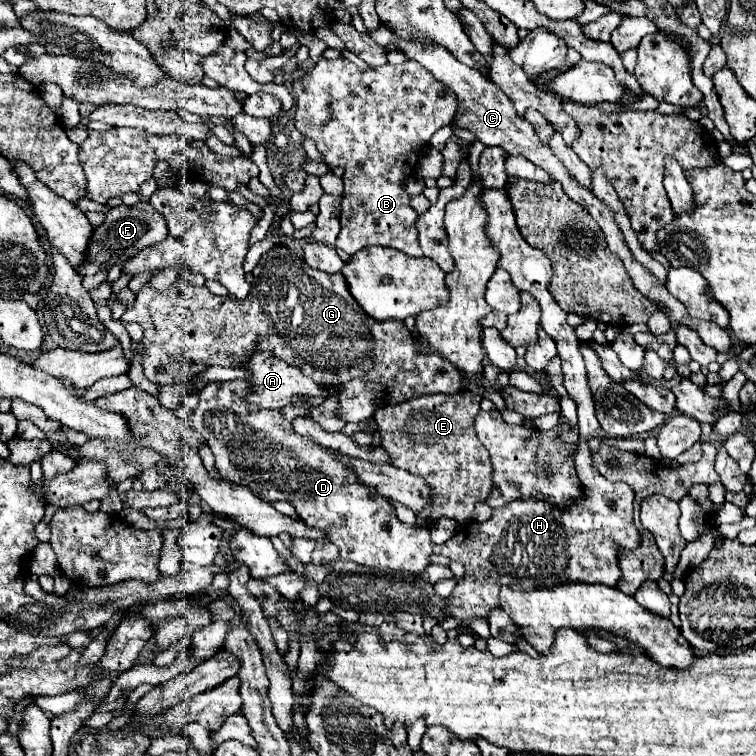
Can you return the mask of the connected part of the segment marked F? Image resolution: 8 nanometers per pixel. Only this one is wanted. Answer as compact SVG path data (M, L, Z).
M138 202L136 206L120 204L116 208L110 208L110 212L106 214L106 220L94 228L88 250L84 254L84 262L76 268L76 272L80 276L94 276L100 270L108 272L114 264L130 260L132 256L136 256L136 252L140 252L146 246L158 244L166 236L168 236L168 228L164 218L156 214L148 202Z

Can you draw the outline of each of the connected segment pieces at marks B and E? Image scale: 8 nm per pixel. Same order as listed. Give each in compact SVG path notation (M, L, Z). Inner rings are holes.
M320 58L308 76L292 84L292 92L296 96L294 120L298 130L316 140L330 168L346 168L338 248L356 254L366 246L390 246L408 256L422 256L414 226L418 214L410 208L410 195L404 192L402 182L416 170L418 156L432 134L452 122L456 96L422 64L412 60L360 72L360 68L346 58ZM346 100L358 104L358 116L346 114Z
M462 390L458 394L430 394L430 396L418 396L400 404L388 404L380 406L374 412L378 432L380 432L380 446L386 450L390 456L390 462L396 468L404 468L410 474L422 476L426 484L430 486L430 506L438 506L440 510L432 510L432 514L416 514L418 526L430 526L438 518L452 518L458 522L468 522L472 520L472 510L476 502L484 502L488 492L492 490L492 464L488 450L480 444L476 430L474 430L474 418L480 410L482 394Z

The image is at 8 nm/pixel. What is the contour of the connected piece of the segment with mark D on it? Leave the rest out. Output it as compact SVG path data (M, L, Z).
M244 380L212 382L212 384L208 384L208 386L200 392L200 402L198 402L198 408L196 408L194 412L190 412L190 424L192 424L192 428L196 428L196 430L204 436L204 440L206 440L206 442L208 442L208 446L212 448L212 452L214 452L214 456L216 456L216 468L218 468L218 472L220 472L222 476L228 476L234 484L244 484L244 486L248 486L248 488L250 488L252 492L256 492L258 496L262 494L262 496L264 496L264 500L268 500L268 502L274 502L274 500L288 500L290 504L294 504L294 508L296 508L298 516L300 516L306 524L310 524L310 526L316 526L316 528L324 530L324 532L328 534L328 540L330 540L330 542L334 542L334 544L340 548L340 556L346 560L351 560L362 566L370 568L382 568L382 570L402 570L402 572L408 572L408 574L420 574L420 572L422 572L422 570L430 564L432 544L430 544L430 532L428 532L428 528L418 528L418 526L406 526L406 524L402 524L402 522L396 518L396 512L392 510L390 502L388 502L388 500L384 500L380 494L376 494L376 490L374 490L374 488L368 488L368 486L360 484L360 482L358 482L358 478L354 476L354 472L352 472L348 466L344 466L344 464L336 462L336 460L334 460L334 456L328 452L328 448L322 448L322 446L318 446L316 442L312 442L310 438L304 438L304 436L296 434L296 432L292 430L292 426L290 426L288 422L284 422L284 418L280 416L280 412L278 412L278 410L264 410L264 408L258 408L256 404L244 402L246 392L248 392L248 384L246 384Z

